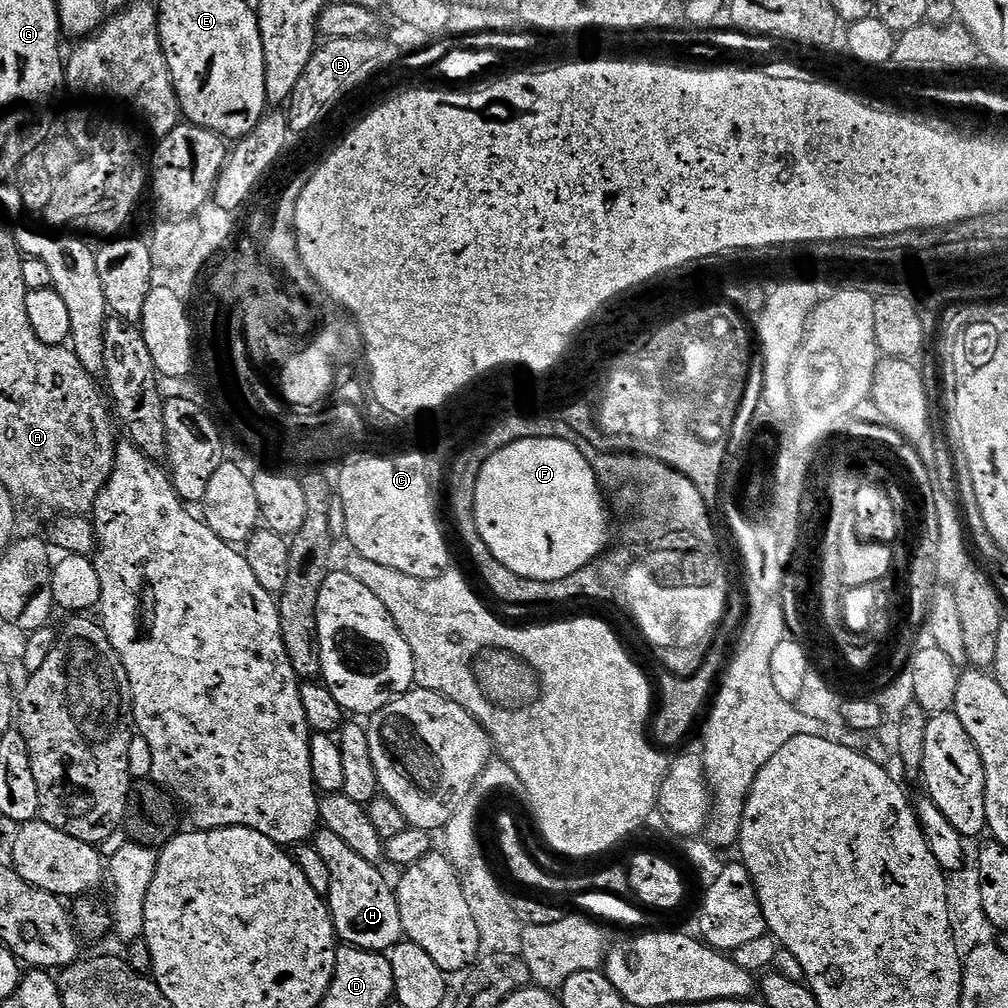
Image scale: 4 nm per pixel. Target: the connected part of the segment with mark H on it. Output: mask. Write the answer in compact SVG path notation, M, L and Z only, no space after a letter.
M321 827L314 837L316 852L328 871L326 903L332 913L332 926L336 935L349 948L361 948L367 952L387 954L404 936L402 914L398 914L398 902L393 885L379 871L377 865L366 862L354 854L350 846L329 828Z

